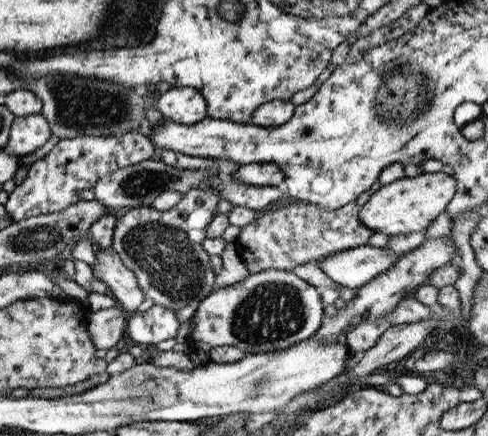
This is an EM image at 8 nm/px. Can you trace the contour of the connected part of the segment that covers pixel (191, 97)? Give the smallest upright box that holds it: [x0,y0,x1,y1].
[156,87,206,126]

